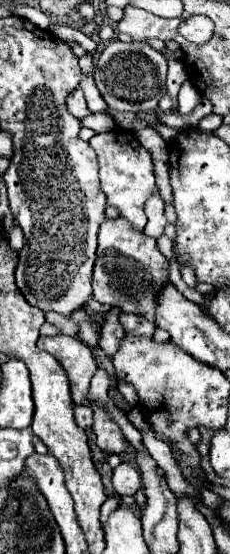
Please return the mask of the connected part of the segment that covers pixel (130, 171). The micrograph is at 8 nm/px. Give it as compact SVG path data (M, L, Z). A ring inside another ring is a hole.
M111 129L105 133L95 135L89 145L97 153L97 163L99 163L99 179L101 179L101 189L107 195L107 205L117 207L123 217L131 221L131 225L137 231L143 231L147 217L143 211L145 201L157 193L157 183L155 183L155 173L153 173L153 163L149 151L139 143L133 131L125 129Z

